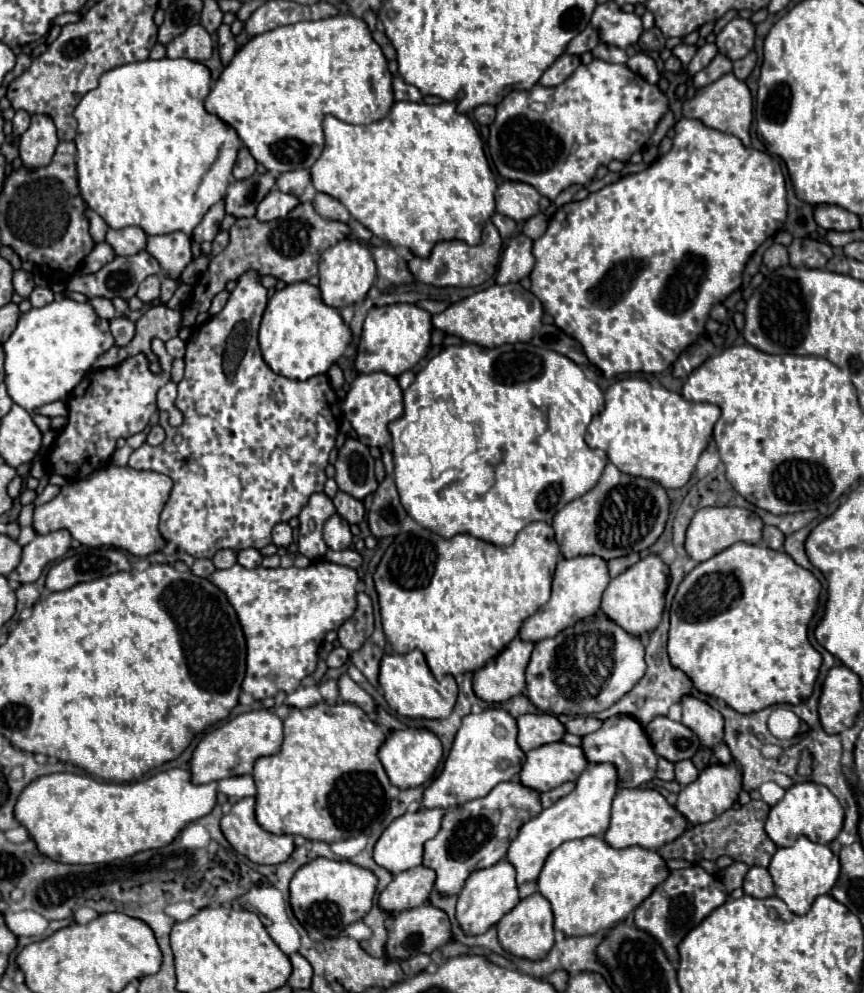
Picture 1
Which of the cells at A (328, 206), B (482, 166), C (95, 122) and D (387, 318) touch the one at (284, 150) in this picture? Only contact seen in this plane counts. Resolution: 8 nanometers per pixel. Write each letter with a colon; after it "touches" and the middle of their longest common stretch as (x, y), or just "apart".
A: apart
B: touches (348, 123)
C: touches (218, 117)
D: apart

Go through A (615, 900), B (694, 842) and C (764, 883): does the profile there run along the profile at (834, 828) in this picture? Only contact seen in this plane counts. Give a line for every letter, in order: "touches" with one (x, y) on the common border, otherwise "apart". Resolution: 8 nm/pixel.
A: apart
B: touches (766, 832)
C: apart

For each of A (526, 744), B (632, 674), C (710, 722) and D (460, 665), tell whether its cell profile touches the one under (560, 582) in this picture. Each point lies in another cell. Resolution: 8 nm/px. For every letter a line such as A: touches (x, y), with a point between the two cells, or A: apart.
A: apart
B: touches (567, 627)
C: apart
D: touches (539, 607)

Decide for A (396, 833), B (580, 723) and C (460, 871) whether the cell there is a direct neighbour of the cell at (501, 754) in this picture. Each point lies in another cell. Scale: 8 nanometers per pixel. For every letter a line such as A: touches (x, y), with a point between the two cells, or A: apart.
A: touches (433, 808)
B: apart
C: touches (483, 795)

